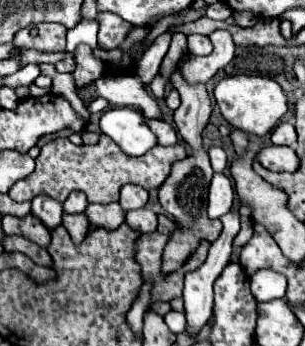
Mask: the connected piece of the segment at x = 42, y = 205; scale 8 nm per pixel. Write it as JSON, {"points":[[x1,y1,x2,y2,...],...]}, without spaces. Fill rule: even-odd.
{"points":[[35,196,33,200,33,210,31,210,49,230,61,224,61,214,63,214,63,204,53,200,51,196]]}

